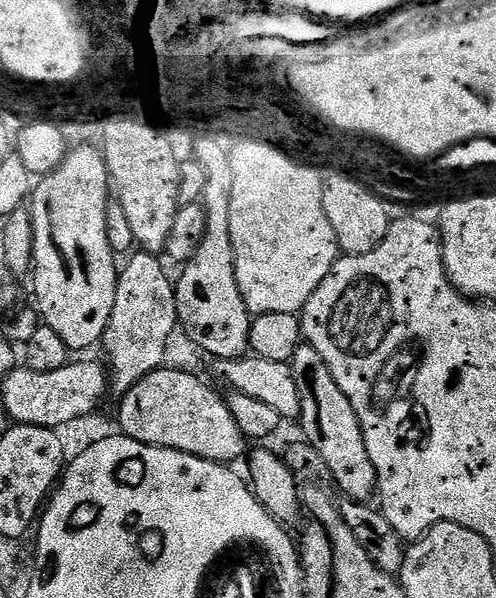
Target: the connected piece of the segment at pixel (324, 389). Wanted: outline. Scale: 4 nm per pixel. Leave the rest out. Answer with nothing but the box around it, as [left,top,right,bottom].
[291,342,377,503]

